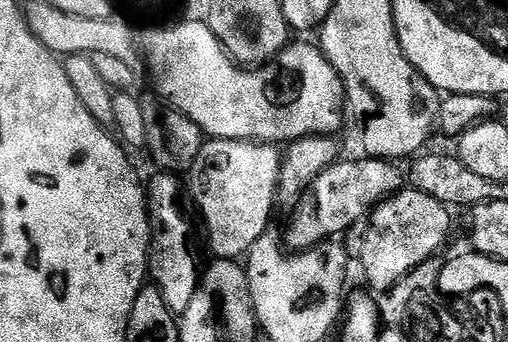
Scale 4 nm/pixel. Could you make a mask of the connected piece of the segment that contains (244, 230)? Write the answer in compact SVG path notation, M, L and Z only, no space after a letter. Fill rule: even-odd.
M213 138L203 143L198 157L188 168L188 195L200 213L205 239L206 236L210 239L210 248L217 259L237 261L245 257L256 238L271 227L270 215L274 212L274 200L279 197L281 169L282 156L275 145Z

